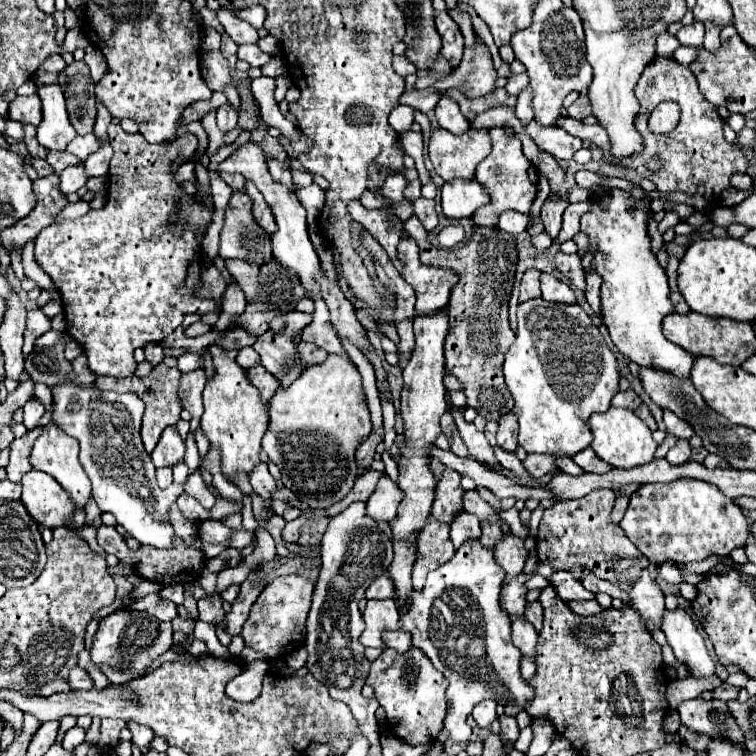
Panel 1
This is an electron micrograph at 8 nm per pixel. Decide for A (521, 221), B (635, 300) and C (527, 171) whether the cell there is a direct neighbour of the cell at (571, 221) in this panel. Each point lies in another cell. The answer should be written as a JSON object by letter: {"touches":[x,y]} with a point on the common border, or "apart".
{"A":"apart","B":{"touches":[579,220]},"C":"apart"}

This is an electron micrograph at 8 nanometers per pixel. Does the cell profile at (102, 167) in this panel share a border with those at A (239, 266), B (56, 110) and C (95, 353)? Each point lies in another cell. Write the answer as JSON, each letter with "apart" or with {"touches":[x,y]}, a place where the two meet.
{"A":"apart","B":"apart","C":{"touches":[111,157]}}

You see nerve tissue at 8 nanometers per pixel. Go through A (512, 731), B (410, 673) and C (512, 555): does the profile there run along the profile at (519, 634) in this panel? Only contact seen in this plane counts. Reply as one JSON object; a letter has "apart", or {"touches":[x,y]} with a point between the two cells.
{"A":"apart","B":"apart","C":"apart"}

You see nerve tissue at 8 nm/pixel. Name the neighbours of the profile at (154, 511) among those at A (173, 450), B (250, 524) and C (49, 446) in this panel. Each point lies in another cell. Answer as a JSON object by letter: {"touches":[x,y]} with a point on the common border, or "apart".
{"A":{"touches":[151,461]},"B":"apart","C":{"touches":[78,454]}}

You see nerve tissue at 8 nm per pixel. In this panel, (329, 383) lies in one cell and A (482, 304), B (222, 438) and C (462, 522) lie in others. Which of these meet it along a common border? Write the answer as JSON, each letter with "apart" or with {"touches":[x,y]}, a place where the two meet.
{"A":"apart","B":{"touches":[267,425]},"C":"apart"}

